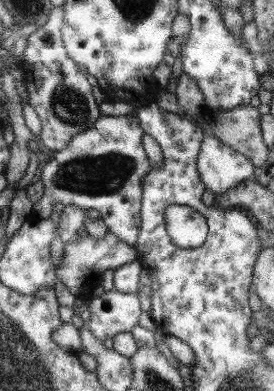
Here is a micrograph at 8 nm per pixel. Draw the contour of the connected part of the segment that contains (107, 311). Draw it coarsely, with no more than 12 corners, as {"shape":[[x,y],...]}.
{"shape":[[137,294],[88,299],[89,330],[103,343],[139,324]]}

